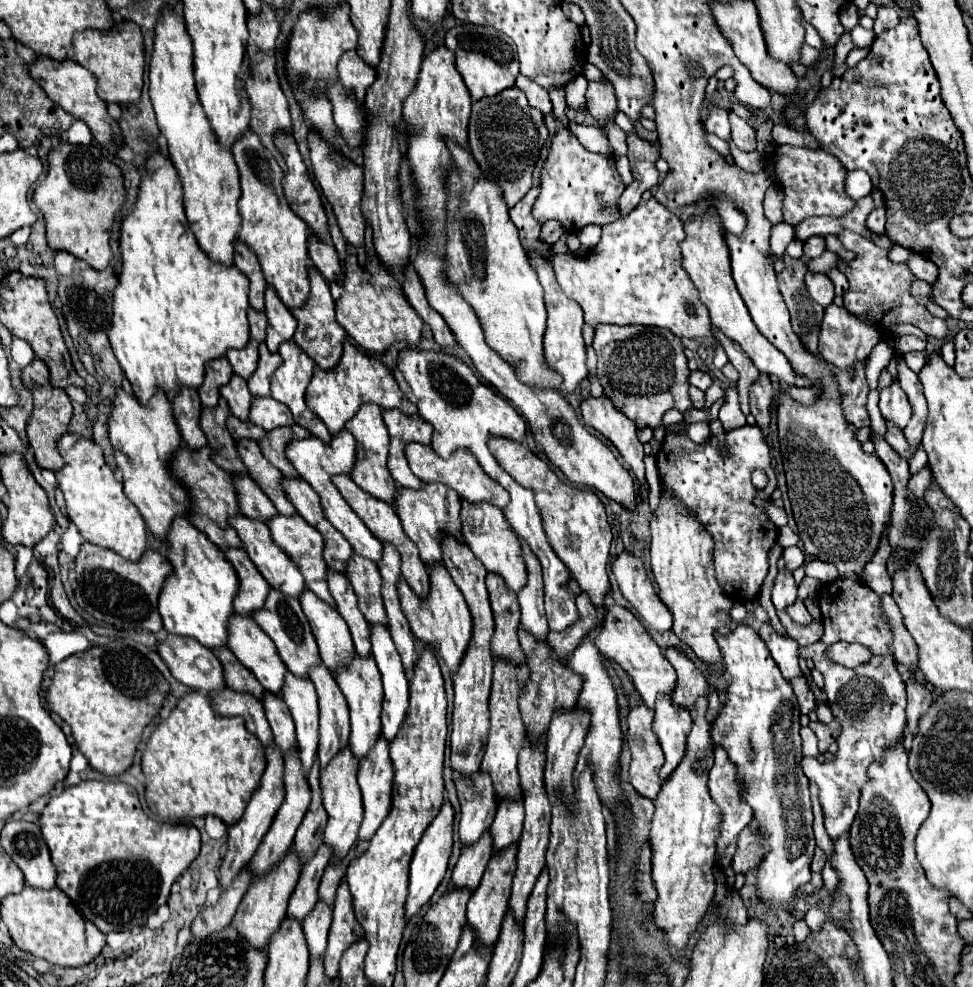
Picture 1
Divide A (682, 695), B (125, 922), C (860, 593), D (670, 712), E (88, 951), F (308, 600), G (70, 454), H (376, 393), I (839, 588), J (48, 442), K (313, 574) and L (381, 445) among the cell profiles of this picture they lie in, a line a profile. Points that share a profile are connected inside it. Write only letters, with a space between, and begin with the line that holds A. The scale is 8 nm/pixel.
A
B
C I
D
E
F
G
H
J
K
L

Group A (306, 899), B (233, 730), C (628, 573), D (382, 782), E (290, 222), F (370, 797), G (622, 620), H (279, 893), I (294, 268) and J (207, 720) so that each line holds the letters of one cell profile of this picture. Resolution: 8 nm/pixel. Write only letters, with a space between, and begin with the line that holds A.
A
B J
C
D F
E I
G
H

